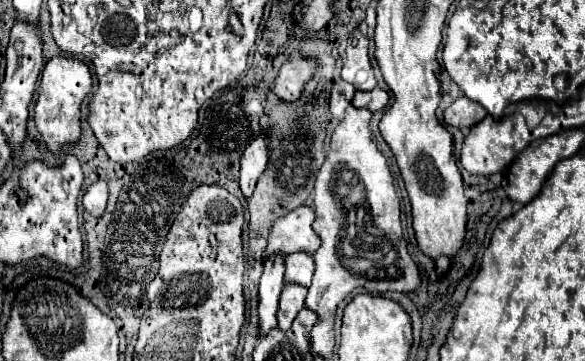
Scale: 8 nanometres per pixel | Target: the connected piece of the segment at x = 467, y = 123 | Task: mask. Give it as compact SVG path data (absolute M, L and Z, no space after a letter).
M460 97L444 111L444 123L458 127L462 133L468 133L486 115L488 113L480 103L474 103L466 97Z

